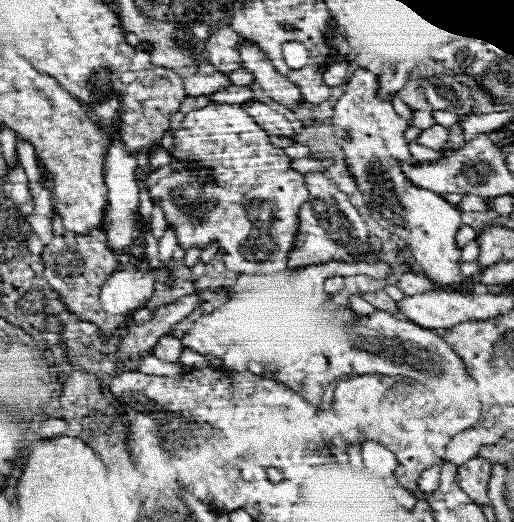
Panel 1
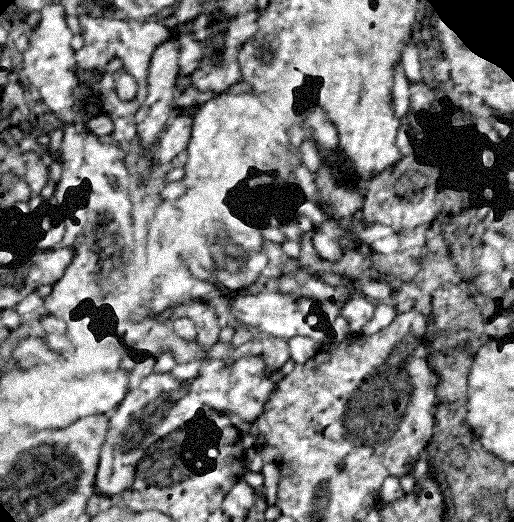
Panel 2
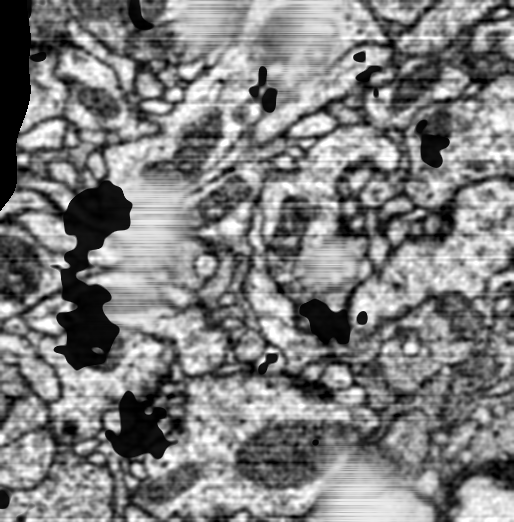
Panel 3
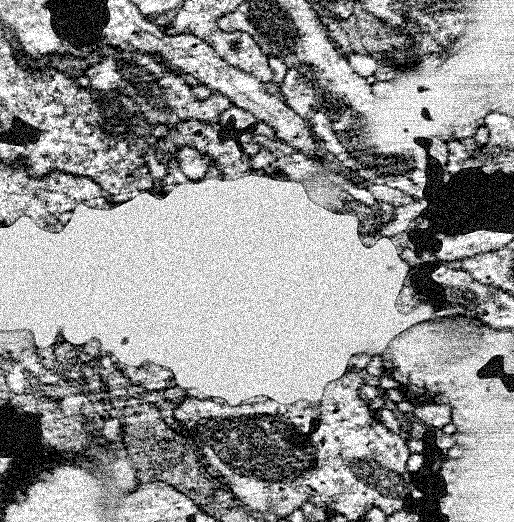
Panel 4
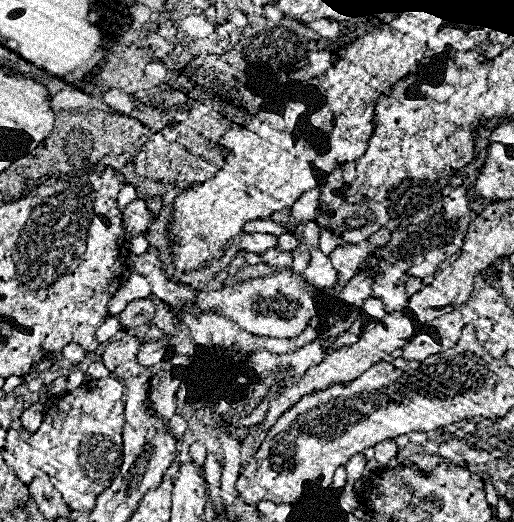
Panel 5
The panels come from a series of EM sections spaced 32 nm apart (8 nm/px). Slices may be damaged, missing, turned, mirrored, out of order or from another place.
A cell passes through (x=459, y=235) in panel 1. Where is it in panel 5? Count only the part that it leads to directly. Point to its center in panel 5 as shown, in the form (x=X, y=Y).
(x=274, y=514)

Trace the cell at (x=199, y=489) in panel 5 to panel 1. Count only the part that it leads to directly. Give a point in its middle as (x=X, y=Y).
(x=432, y=311)

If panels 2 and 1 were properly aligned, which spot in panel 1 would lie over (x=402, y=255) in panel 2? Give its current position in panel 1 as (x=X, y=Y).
(x=106, y=321)

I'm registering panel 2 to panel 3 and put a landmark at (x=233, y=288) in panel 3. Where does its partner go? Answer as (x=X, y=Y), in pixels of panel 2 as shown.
(x=222, y=326)

